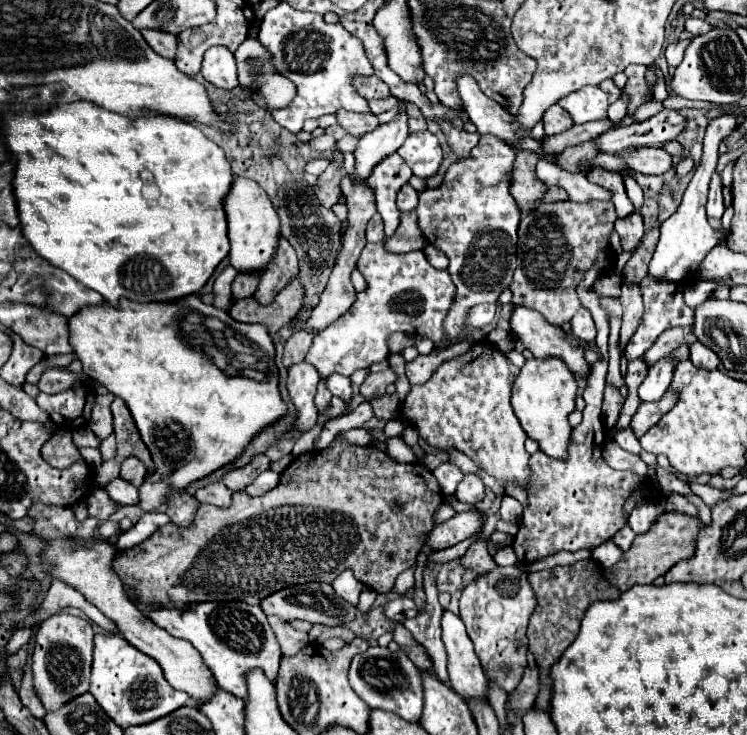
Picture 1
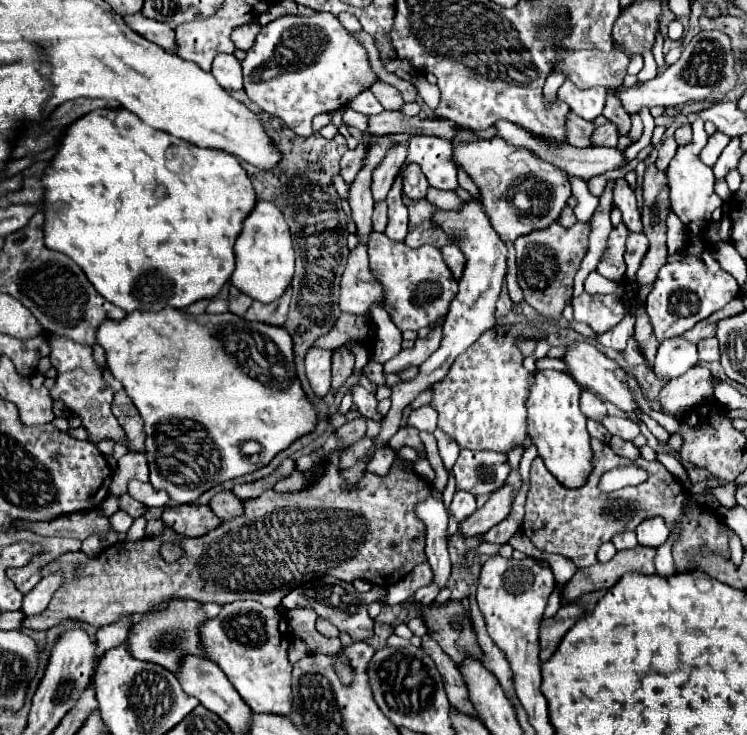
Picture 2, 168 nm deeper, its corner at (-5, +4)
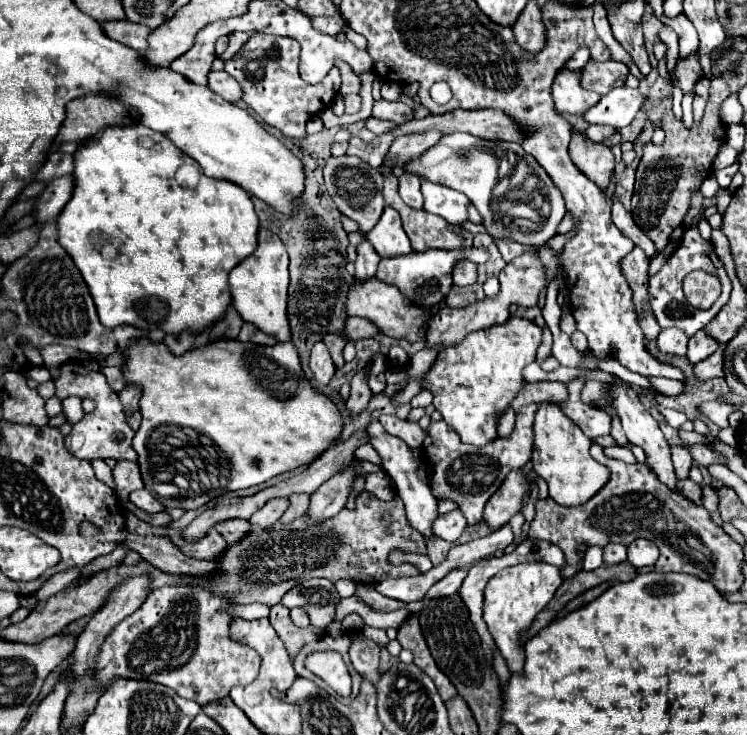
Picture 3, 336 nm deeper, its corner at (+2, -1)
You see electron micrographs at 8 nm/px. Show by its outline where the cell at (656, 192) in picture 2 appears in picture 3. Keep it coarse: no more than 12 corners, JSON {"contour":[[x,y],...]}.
{"contour":[[721,77],[691,131],[665,113],[665,143],[637,167],[631,215],[657,253],[725,143]]}

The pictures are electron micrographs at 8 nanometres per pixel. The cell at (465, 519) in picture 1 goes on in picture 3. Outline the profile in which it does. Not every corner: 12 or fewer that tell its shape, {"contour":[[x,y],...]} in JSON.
{"contour":[[521,469],[511,471],[485,505],[491,531],[519,509],[531,483]]}

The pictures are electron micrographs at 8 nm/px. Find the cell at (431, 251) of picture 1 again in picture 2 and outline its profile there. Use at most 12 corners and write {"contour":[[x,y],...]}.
{"contour":[[454,244],[444,246],[442,254],[452,275],[462,278],[466,256]]}

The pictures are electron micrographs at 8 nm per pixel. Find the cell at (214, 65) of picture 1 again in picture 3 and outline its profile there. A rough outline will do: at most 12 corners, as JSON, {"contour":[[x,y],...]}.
{"contour":[[227,71],[209,73],[209,89],[231,103],[243,95]]}

